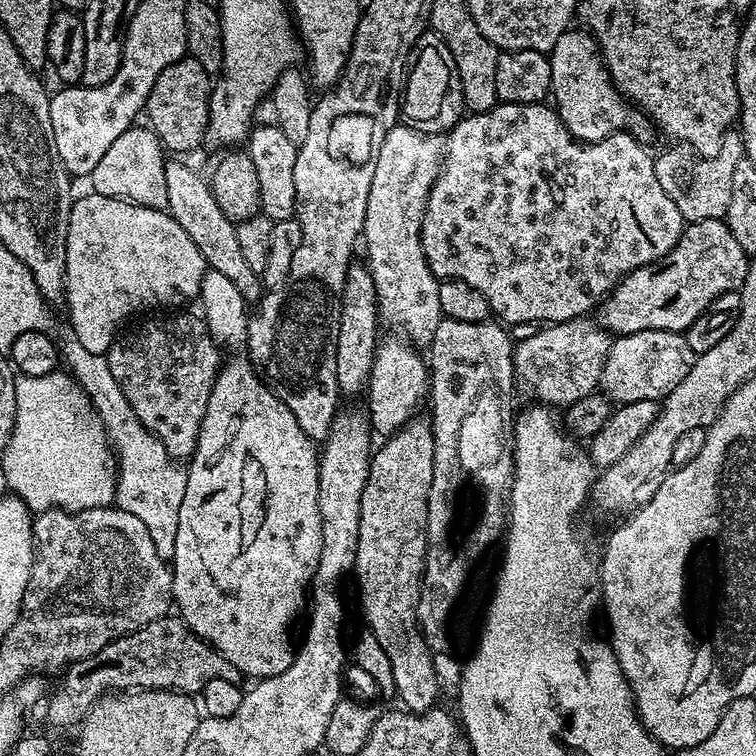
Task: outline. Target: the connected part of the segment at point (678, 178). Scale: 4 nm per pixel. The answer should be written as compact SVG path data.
M739 131L729 132L722 142L722 150L718 150L718 154L713 156L698 156L684 146L673 148L676 148L673 152L664 152L661 156L655 157L656 173L658 182L662 182L662 190L666 190L666 194L670 194L670 198L674 198L674 206L678 206L678 210L686 222L702 219L724 220L726 210L730 206L730 182L734 182L734 170L738 166L738 162L745 159L744 143L740 140Z

